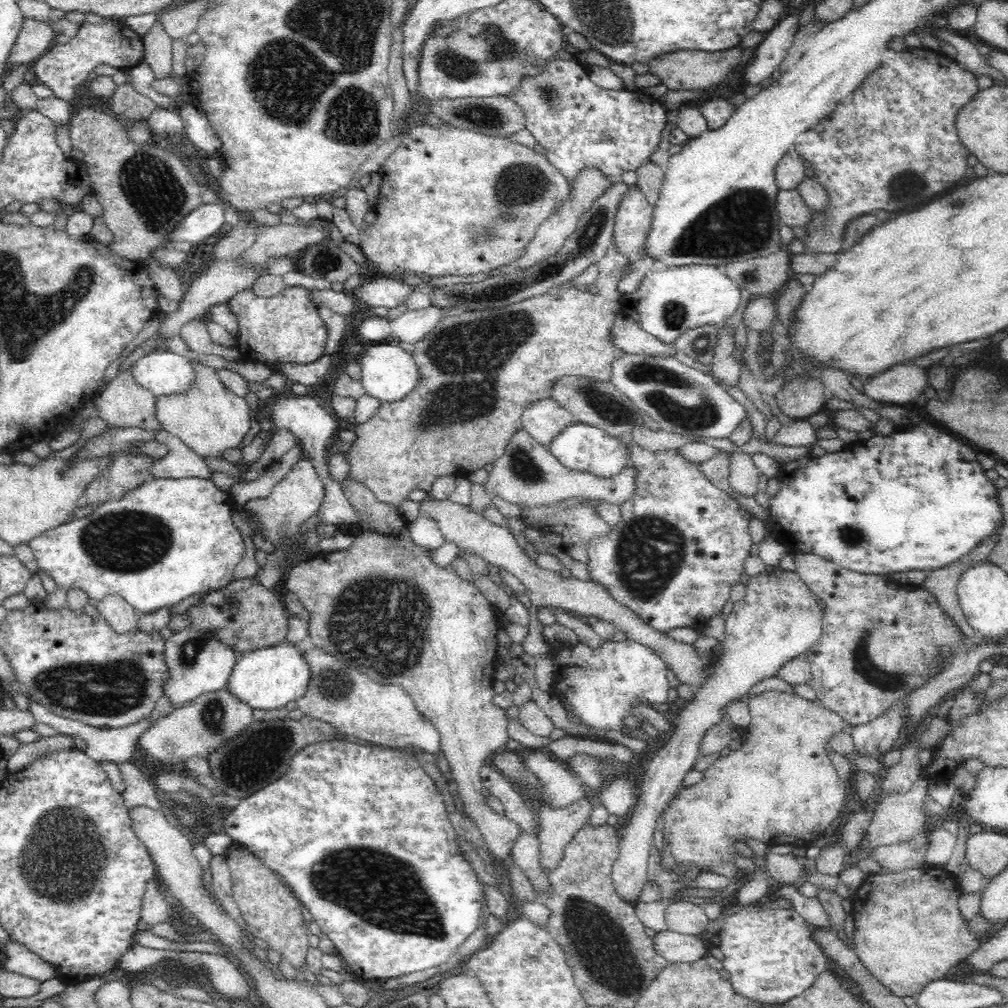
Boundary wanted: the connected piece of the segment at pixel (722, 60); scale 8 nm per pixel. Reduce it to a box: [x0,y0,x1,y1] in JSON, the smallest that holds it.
[647,46,743,92]

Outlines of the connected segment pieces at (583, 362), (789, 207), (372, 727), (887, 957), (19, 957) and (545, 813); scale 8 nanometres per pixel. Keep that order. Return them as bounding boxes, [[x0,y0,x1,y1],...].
[[348,236,629,506],[774,188,809,228],[296,647,446,769],[850,858,985,999],[4,936,60,982],[537,797,594,877]]

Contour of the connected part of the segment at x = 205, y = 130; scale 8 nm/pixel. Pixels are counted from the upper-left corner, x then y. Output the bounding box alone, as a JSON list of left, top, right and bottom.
[179,102,223,157]

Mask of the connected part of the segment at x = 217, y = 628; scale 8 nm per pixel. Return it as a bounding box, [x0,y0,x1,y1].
[187,577,289,653]

